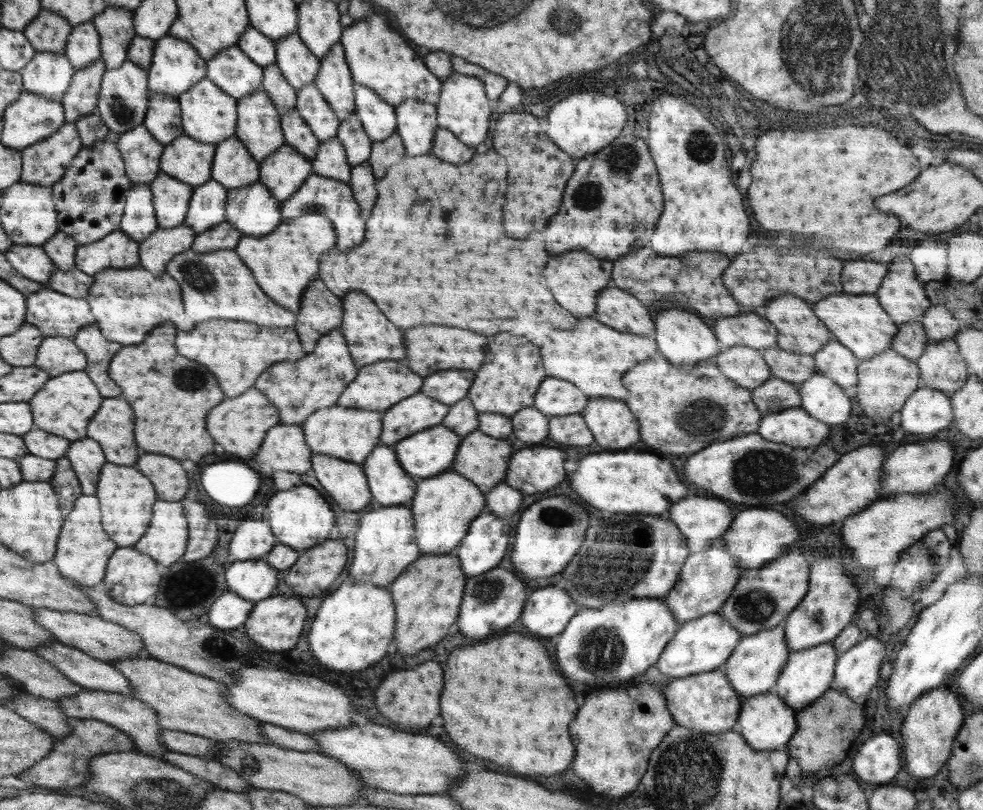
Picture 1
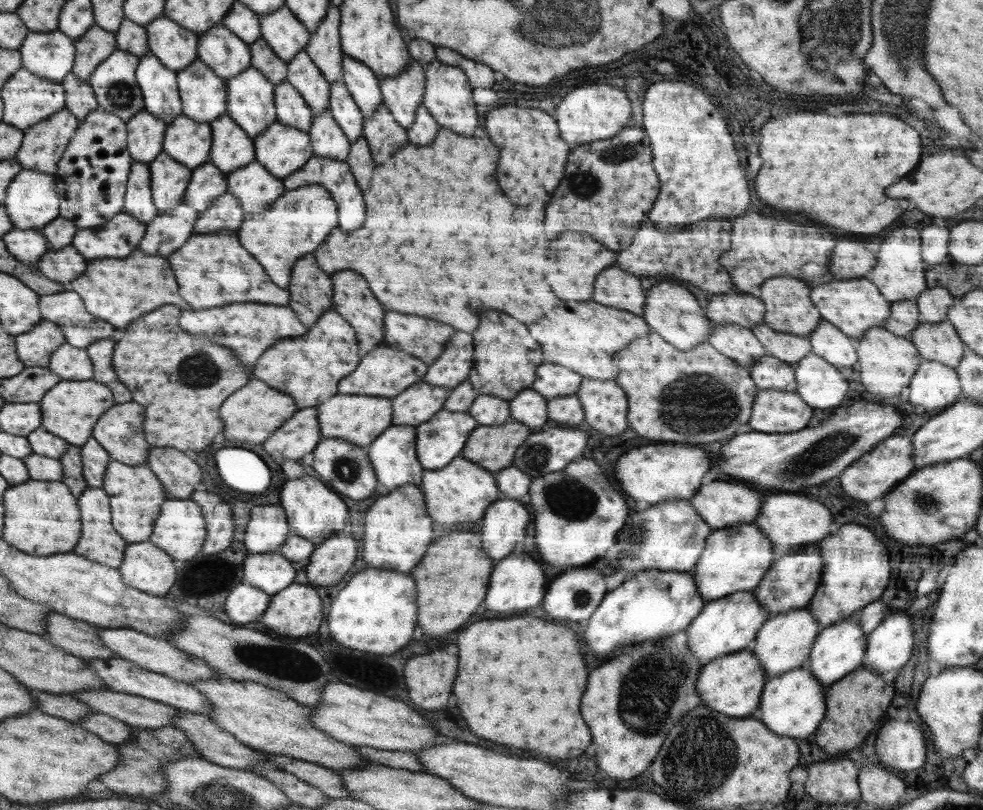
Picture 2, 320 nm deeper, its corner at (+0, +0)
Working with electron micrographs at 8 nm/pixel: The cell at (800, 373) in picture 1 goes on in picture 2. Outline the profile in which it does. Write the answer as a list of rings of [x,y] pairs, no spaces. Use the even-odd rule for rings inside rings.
[[[766,323],[752,327],[751,331],[756,339],[763,344],[766,355],[779,358],[792,366],[807,354],[812,353],[808,337],[786,334],[787,332],[770,328]]]

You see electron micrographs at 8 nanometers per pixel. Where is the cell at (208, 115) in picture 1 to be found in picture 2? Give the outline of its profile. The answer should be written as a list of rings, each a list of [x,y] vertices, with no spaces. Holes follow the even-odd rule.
[[[200,58],[177,72],[183,113],[210,124],[228,111],[228,80],[218,76]]]

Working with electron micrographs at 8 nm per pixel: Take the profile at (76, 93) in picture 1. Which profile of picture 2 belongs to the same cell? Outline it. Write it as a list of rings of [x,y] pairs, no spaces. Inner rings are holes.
[[[97,24],[92,25],[88,32],[82,34],[75,44],[76,63],[73,66],[73,73],[86,82],[96,67],[117,50],[115,34],[102,30]]]

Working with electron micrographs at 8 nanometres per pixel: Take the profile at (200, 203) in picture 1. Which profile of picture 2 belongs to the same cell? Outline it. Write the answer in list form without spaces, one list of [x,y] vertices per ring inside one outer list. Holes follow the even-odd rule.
[[[212,162],[201,164],[192,170],[189,188],[184,200],[198,212],[204,212],[213,205],[214,200],[227,192],[227,174],[218,170]]]

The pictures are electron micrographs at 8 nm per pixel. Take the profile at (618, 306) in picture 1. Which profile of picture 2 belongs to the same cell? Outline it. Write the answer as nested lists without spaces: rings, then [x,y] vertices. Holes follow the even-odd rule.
[[[614,264],[598,273],[591,298],[595,303],[642,316],[646,304],[645,291],[640,286],[640,278]]]

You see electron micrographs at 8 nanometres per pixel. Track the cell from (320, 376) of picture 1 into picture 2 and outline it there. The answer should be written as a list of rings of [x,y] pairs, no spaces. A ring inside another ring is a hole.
[[[326,312],[308,329],[304,335],[274,344],[266,356],[257,360],[258,368],[254,368],[254,376],[258,380],[266,380],[266,384],[278,388],[280,392],[290,392],[297,404],[302,404],[298,410],[325,403],[338,392],[338,382],[360,362],[354,328],[338,312]]]

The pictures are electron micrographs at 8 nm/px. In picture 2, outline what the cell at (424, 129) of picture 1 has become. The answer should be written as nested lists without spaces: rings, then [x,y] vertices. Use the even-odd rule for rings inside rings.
[[[410,62],[405,71],[380,80],[383,104],[405,129],[413,126],[417,108],[424,104],[425,79],[424,66]]]

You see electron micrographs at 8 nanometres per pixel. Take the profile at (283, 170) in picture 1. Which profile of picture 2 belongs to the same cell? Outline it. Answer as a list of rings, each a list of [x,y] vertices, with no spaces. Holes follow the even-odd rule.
[[[276,120],[256,138],[257,160],[273,176],[284,179],[313,155],[309,133]]]

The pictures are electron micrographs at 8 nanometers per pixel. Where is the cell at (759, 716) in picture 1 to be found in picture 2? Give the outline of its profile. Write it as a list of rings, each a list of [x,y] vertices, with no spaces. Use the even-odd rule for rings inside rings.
[[[804,666],[798,667],[767,679],[756,717],[776,734],[798,741],[812,739],[825,717],[825,695],[824,688],[812,673]]]

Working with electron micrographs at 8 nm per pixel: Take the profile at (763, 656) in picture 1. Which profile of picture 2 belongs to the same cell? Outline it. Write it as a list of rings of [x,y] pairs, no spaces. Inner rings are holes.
[[[808,608],[792,609],[770,617],[758,631],[749,649],[759,658],[767,678],[770,678],[804,666],[819,631],[817,620]]]

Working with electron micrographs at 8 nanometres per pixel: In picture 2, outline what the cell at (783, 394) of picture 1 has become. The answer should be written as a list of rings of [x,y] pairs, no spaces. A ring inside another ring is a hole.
[[[765,354],[749,371],[758,390],[795,391],[797,389],[793,366],[779,358]]]

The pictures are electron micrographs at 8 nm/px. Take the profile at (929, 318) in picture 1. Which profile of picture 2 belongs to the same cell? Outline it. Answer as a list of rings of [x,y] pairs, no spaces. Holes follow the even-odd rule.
[[[930,287],[921,292],[916,298],[920,323],[937,323],[946,319],[954,300],[944,287]]]

